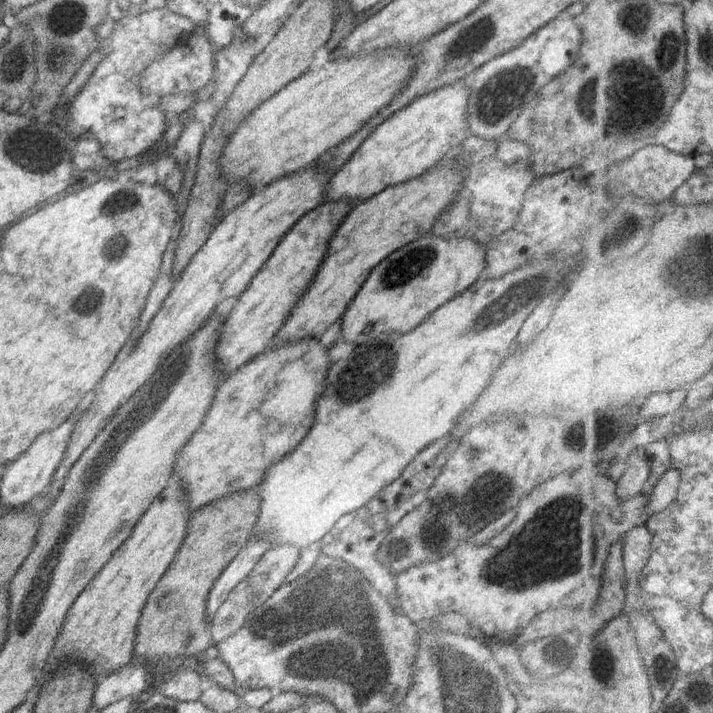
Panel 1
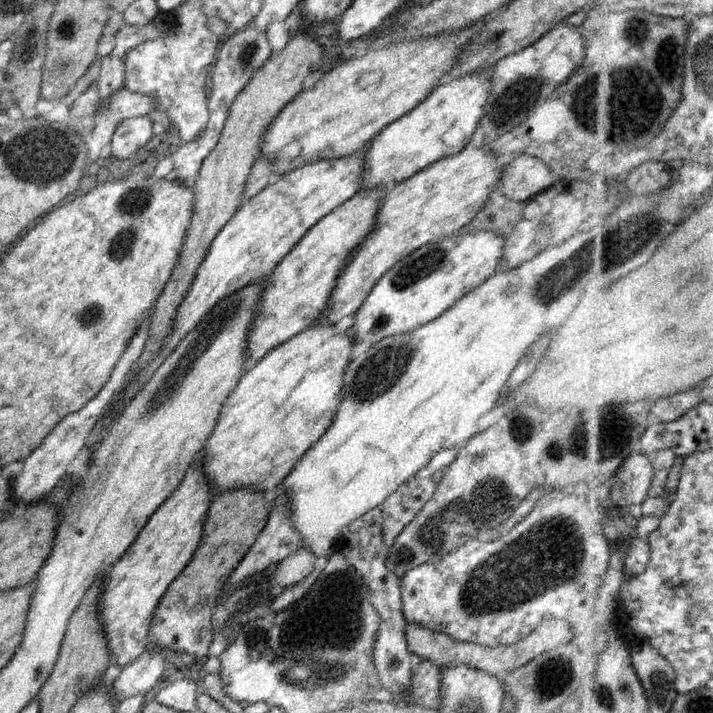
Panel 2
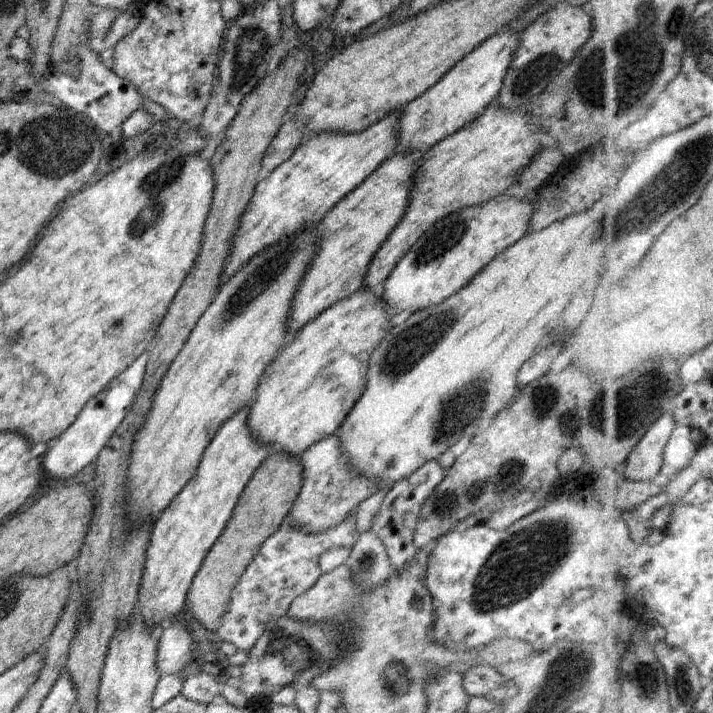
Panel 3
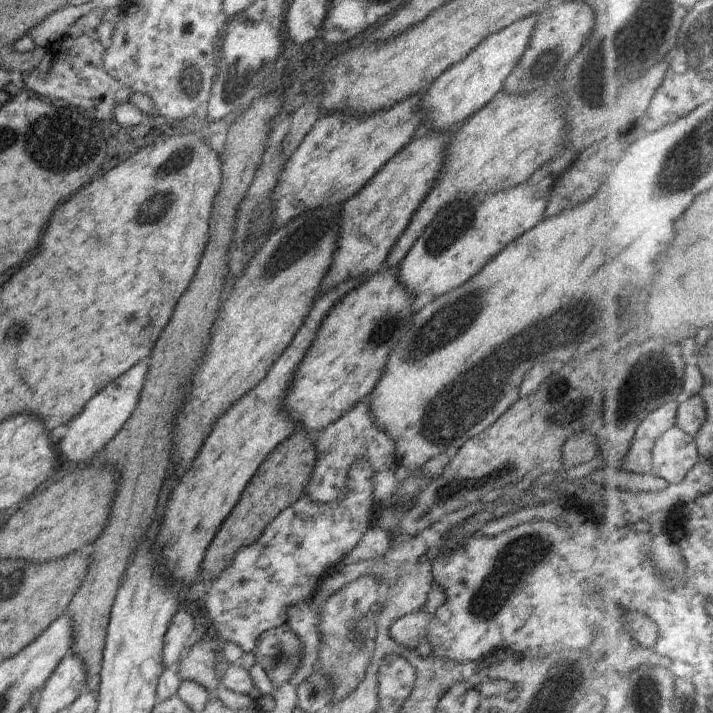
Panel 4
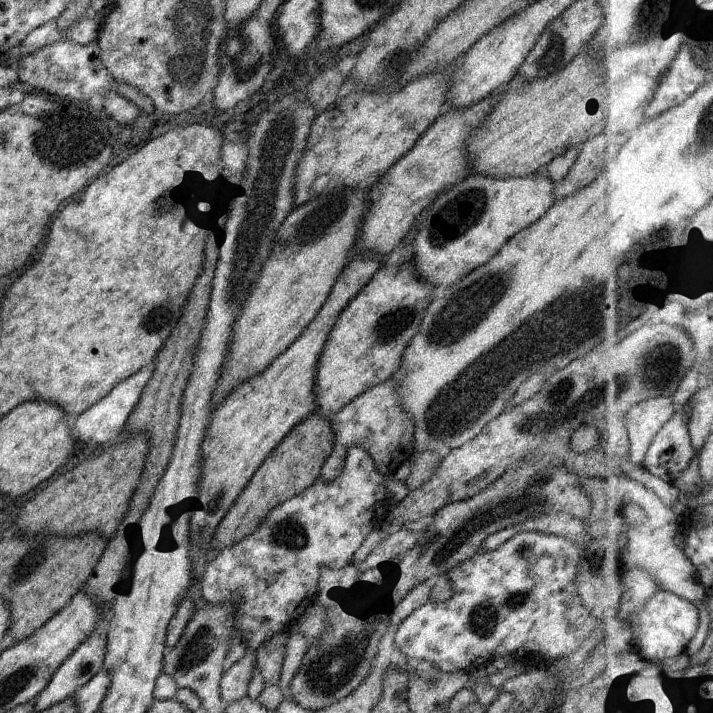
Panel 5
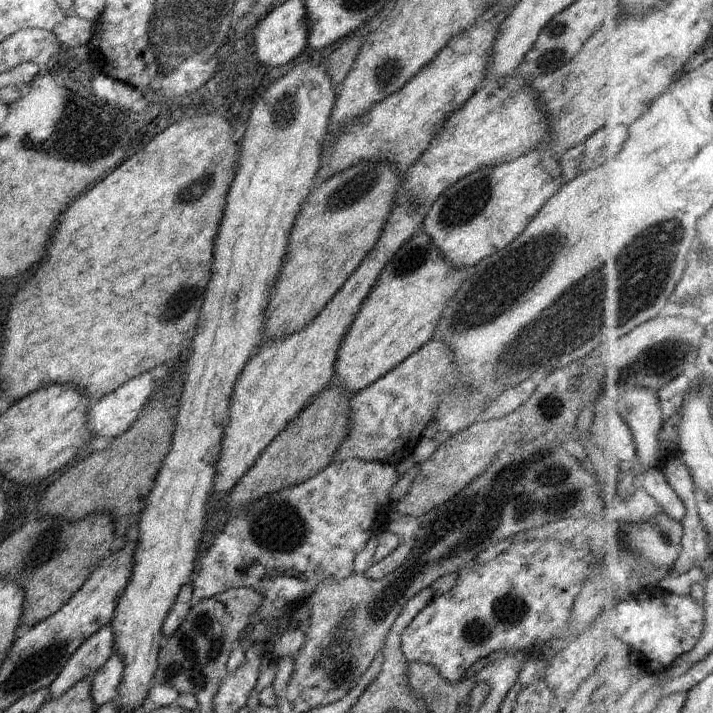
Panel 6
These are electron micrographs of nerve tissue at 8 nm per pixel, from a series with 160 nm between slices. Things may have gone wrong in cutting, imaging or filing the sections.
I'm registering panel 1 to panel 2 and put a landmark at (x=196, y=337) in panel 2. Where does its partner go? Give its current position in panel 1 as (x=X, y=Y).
(x=194, y=324)

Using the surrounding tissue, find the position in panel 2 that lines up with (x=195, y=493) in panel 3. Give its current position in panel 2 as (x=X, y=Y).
(x=176, y=500)

